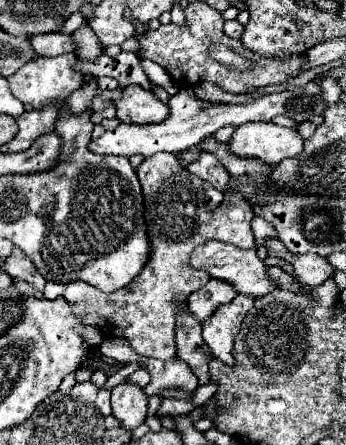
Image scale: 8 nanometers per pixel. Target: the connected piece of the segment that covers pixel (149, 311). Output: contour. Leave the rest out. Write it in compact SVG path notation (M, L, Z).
M171 153L147 157L139 165L137 177L143 189L145 225L151 247L143 271L127 287L111 293L83 281L71 281L63 297L75 305L75 311L79 311L87 323L95 323L103 331L111 329L111 335L127 339L143 357L167 361L175 357L175 297L189 295L211 279L207 271L189 265L193 249L213 239L239 249L255 249L255 235L251 231L253 211L237 193L225 193L217 209L207 209L203 181L189 173L179 163L177 155Z

